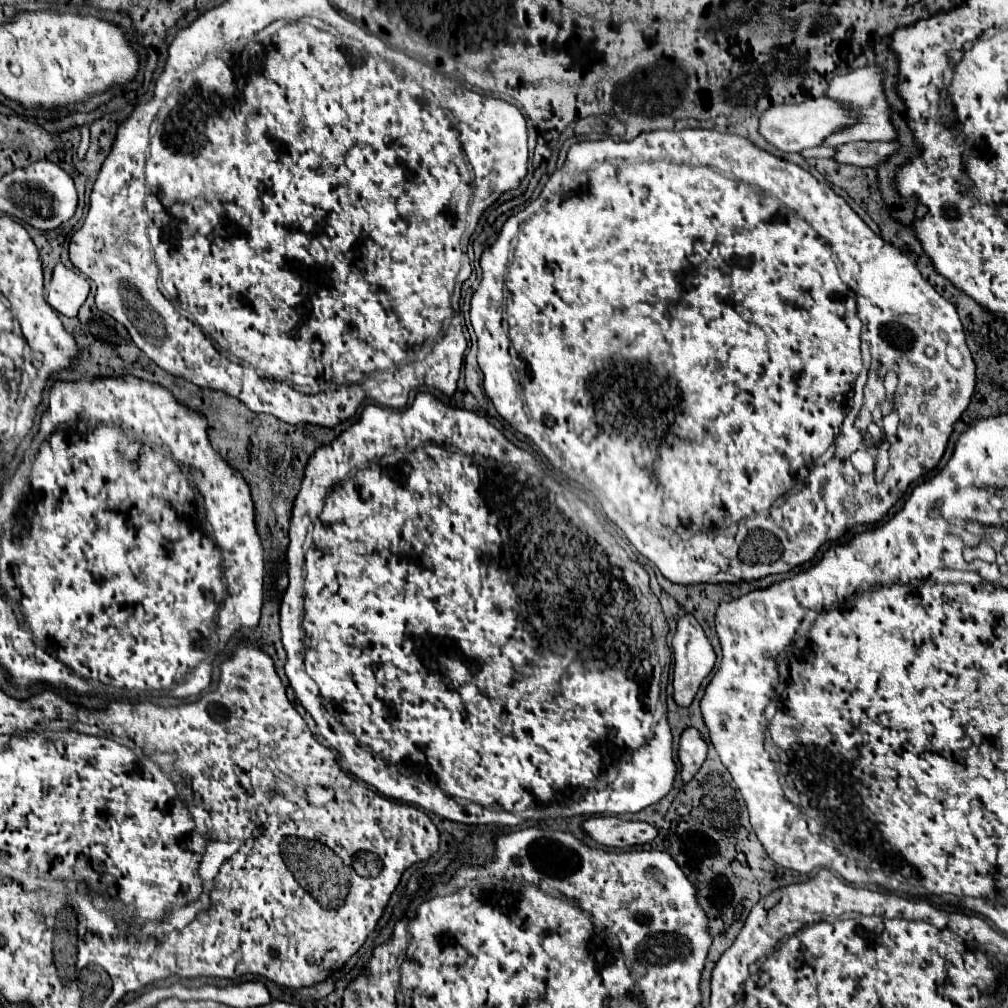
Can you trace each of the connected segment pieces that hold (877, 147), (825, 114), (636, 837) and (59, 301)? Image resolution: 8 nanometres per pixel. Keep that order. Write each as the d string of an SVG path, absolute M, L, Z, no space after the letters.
M849 142L837 148L833 160L839 164L855 164L855 166L877 166L889 154L897 150L895 142Z
M821 96L821 98L809 98L809 100L799 102L799 104L775 104L775 106L771 106L759 118L759 134L769 144L779 148L781 152L801 152L805 148L819 146L827 134L837 132L839 128L843 128L851 122L855 122L855 118L851 112L845 110L843 104Z
M597 816L583 822L585 832L607 848L629 848L647 844L657 836L657 828L647 822L629 822L615 816Z
M61 262L53 268L53 278L47 292L49 306L65 316L77 316L77 310L85 302L87 294L89 282L81 274L65 268Z

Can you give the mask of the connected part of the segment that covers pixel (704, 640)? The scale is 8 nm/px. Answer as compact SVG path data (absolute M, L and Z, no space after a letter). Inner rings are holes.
M685 614L677 622L677 632L673 636L673 660L675 660L675 668L673 668L673 698L675 698L675 702L679 706L689 706L691 700L695 698L701 682L711 674L711 670L715 666L713 646L711 646L709 638L705 636L701 624L697 622L697 618L693 614Z

